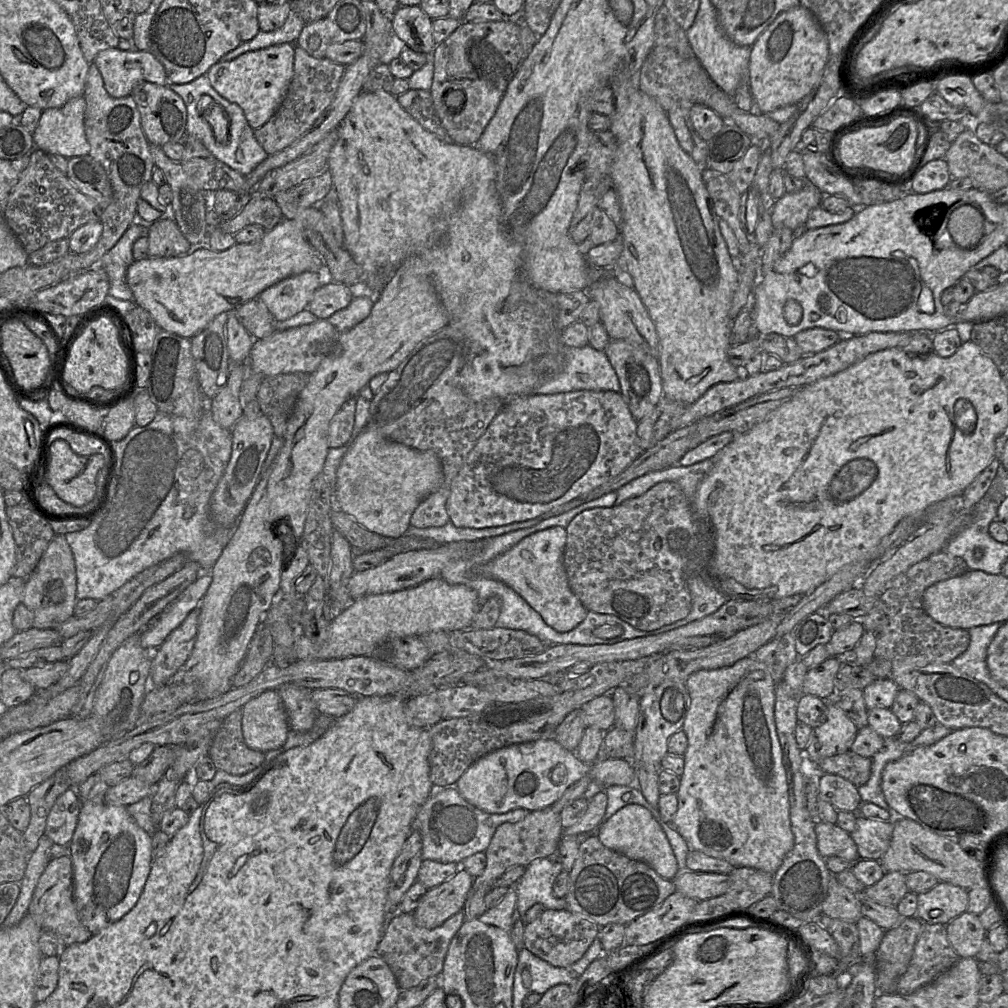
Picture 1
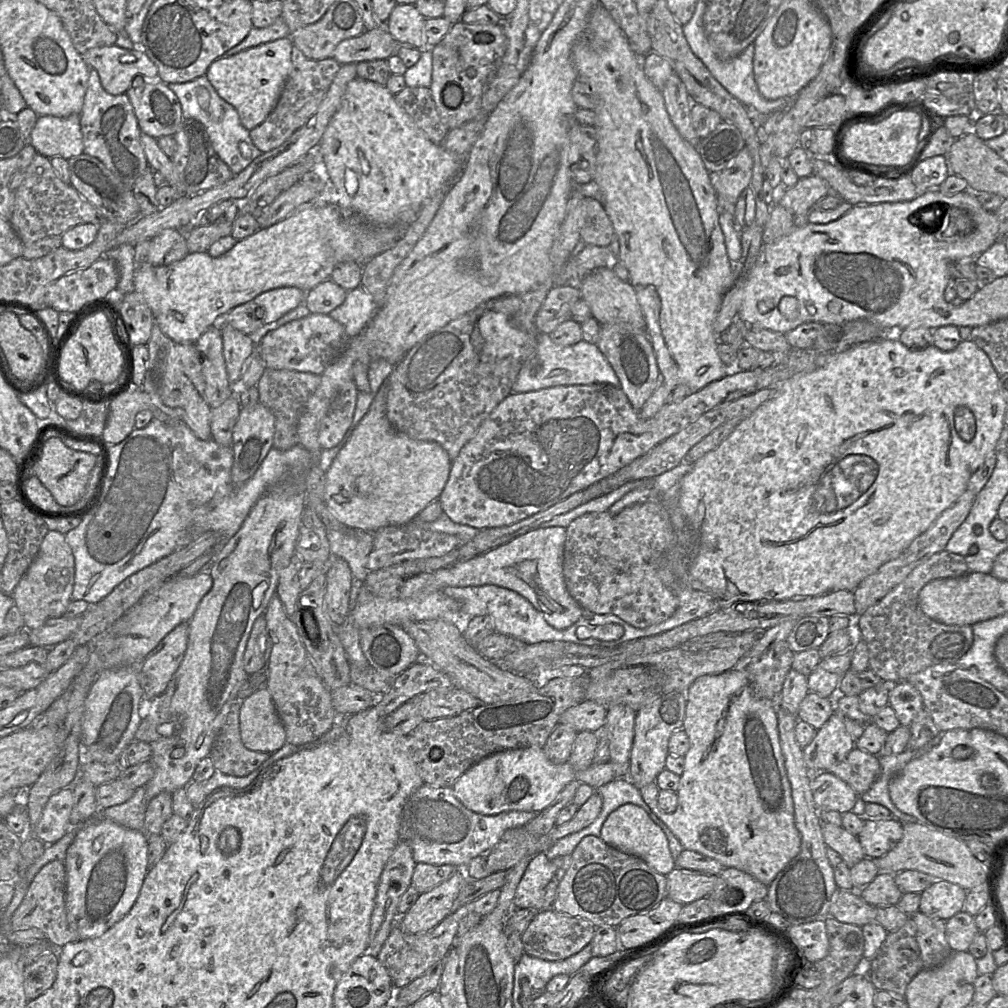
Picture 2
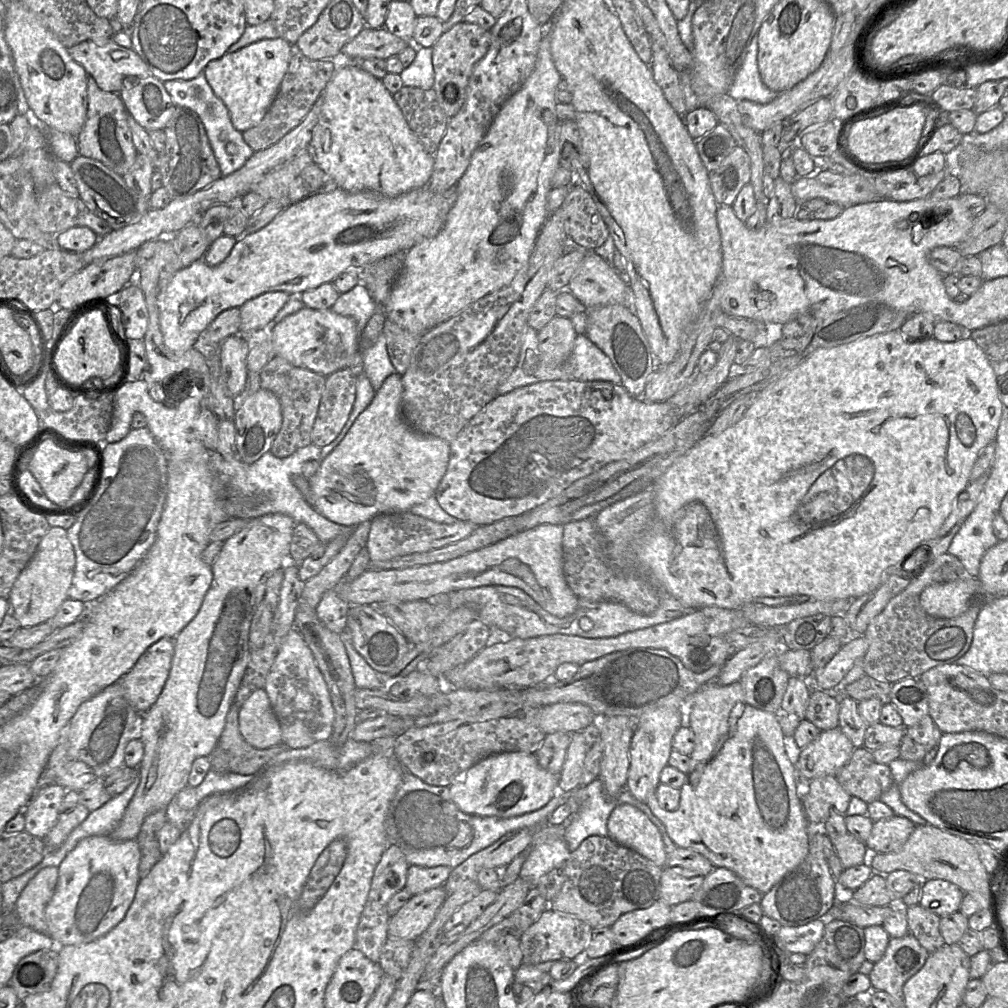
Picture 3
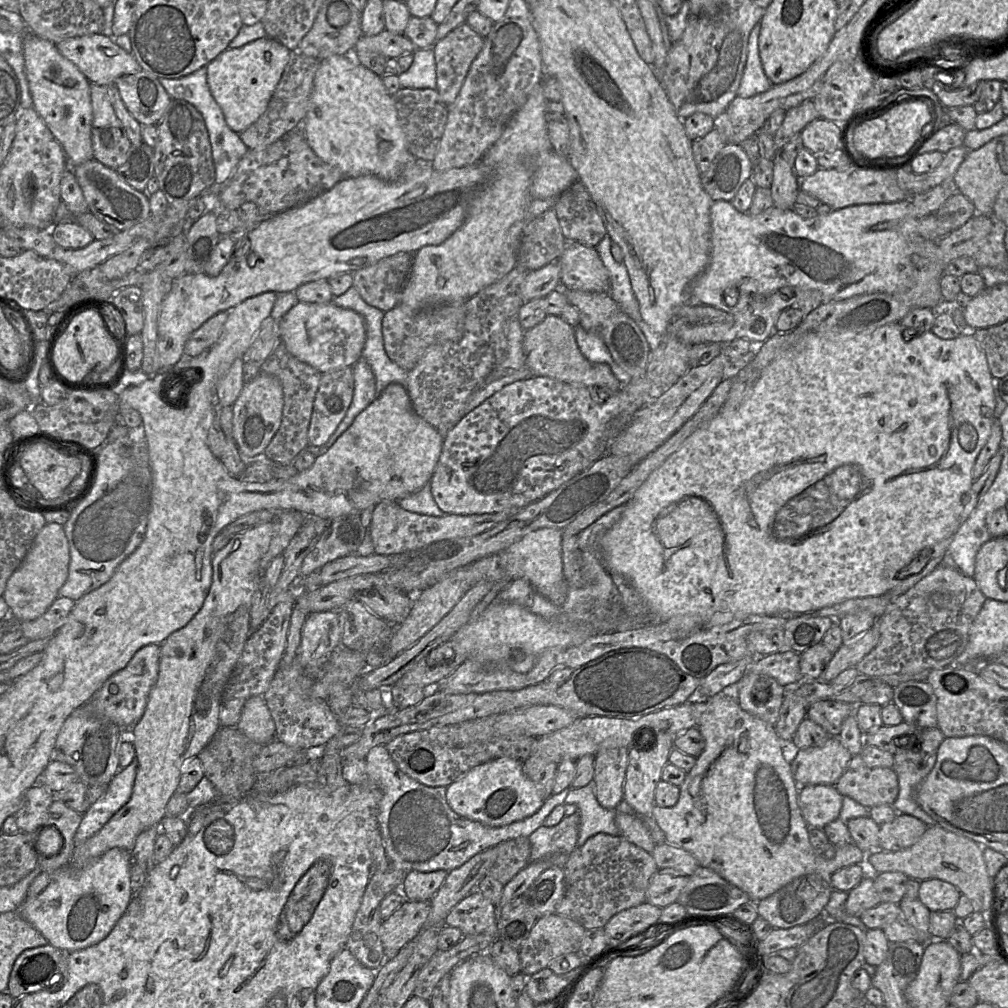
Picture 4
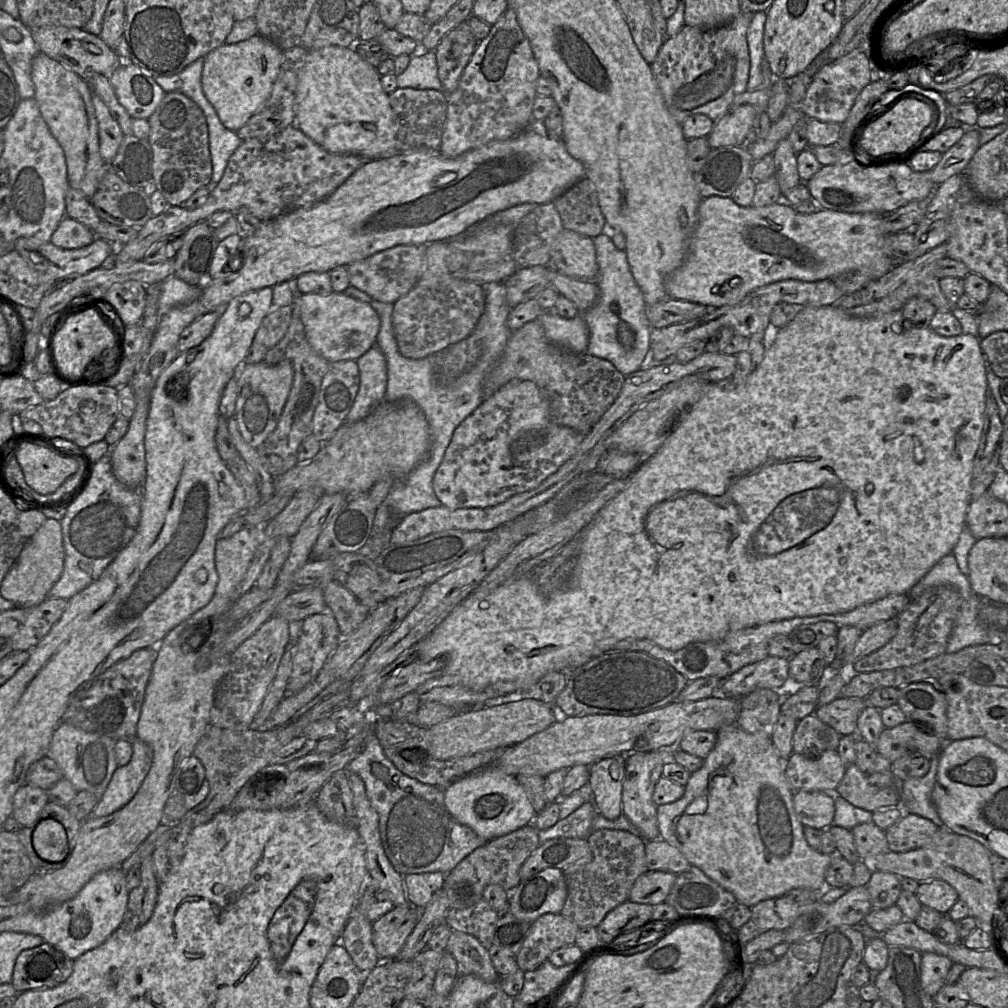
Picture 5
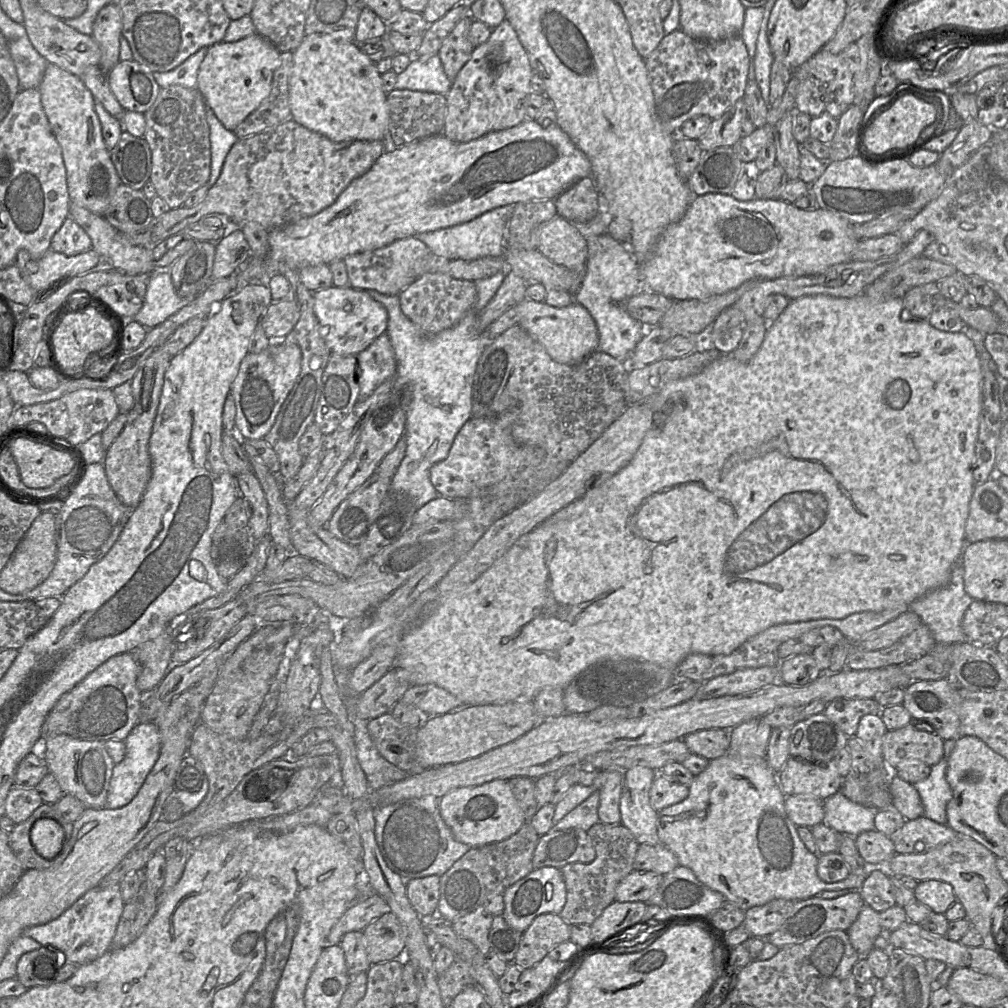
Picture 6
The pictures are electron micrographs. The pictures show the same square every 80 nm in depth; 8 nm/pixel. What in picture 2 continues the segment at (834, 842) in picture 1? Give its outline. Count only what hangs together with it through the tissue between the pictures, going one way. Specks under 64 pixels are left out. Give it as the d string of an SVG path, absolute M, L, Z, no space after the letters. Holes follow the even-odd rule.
M822 825L822 834L826 846L836 851L849 867L866 857L858 838L842 826Z

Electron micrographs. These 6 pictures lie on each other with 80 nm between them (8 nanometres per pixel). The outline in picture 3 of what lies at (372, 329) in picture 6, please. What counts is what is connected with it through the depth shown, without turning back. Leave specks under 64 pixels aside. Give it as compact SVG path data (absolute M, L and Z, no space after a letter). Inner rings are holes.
M304 307L286 316L271 331L273 351L294 366L328 376L342 368L355 369L360 355L360 336L355 320L332 309Z

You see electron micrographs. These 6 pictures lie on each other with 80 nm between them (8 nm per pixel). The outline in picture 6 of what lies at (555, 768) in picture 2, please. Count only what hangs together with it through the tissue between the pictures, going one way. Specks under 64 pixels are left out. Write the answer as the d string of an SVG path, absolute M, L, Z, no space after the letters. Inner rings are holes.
M508 780L455 788L440 799L440 814L455 839L471 848L506 840L527 822Z

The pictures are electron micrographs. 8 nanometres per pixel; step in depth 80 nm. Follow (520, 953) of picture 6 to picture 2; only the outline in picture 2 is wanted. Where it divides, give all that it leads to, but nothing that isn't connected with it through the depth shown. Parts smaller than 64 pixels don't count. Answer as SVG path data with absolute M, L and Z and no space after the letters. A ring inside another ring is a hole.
M552 908L539 911L521 936L524 953L548 961L564 960L591 942L595 928L587 919L565 915Z

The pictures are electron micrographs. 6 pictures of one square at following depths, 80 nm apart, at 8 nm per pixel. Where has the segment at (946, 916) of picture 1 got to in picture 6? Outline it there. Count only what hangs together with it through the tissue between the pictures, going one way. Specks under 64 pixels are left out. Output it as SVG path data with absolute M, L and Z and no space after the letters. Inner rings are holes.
M940 880L920 881L913 892L919 902L936 913L944 914L957 900L952 886Z

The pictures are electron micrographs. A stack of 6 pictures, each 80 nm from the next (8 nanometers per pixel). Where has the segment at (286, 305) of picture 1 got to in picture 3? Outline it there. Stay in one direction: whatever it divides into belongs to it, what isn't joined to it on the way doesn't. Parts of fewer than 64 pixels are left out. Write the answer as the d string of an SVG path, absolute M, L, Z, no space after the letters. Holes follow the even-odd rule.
M269 291L246 301L240 309L241 324L238 335L252 344L257 335L264 335L264 328L274 320L279 310L286 304L290 294L283 291Z

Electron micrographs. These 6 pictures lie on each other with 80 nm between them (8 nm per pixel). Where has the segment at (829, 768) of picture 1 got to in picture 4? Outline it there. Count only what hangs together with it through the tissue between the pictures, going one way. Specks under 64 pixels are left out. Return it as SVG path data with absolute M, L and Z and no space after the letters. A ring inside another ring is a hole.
M860 754L852 756L835 787L843 797L848 796L869 809L893 805L899 793L895 770L868 767Z

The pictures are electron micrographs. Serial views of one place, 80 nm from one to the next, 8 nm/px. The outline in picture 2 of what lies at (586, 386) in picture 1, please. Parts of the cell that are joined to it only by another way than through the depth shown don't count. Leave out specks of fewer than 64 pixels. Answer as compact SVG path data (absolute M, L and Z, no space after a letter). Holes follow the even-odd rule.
M539 332L534 353L523 362L511 388L512 393L525 393L555 386L596 383L621 386L615 371L596 344L581 340L571 346L561 346L555 344L549 334Z

